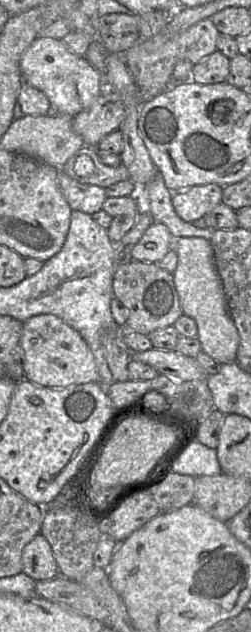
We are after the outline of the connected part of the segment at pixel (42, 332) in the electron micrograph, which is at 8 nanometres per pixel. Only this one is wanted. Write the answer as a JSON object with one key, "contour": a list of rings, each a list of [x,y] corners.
{"contour":[[[51,314],[33,316],[23,322],[20,338],[24,378],[47,388],[99,382],[94,356],[81,335]]]}

